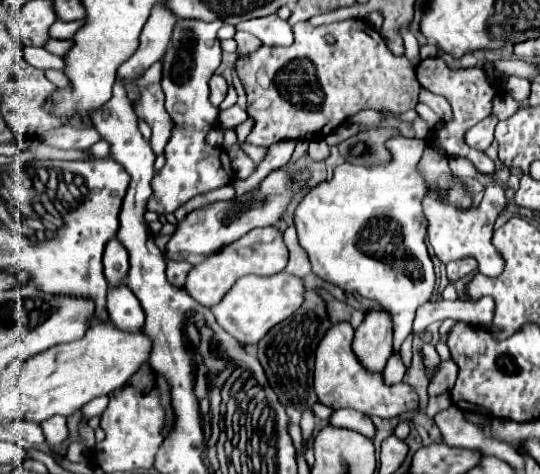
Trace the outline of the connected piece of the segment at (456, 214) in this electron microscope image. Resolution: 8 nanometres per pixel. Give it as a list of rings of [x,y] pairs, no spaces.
[[[449,158],[449,166],[453,170],[453,175],[458,178],[474,177],[484,184],[485,196],[481,200],[481,204],[471,206],[469,210],[457,210],[453,206],[441,206],[431,198],[425,198],[423,202],[423,214],[427,220],[427,238],[435,250],[435,256],[445,264],[449,260],[459,260],[459,258],[475,258],[479,264],[479,272],[485,276],[497,276],[503,270],[503,260],[497,256],[493,244],[491,244],[491,236],[493,236],[493,224],[497,220],[497,216],[505,210],[505,190],[501,186],[495,186],[494,183],[487,183],[487,176],[480,174],[469,166],[467,160],[463,158]]]

